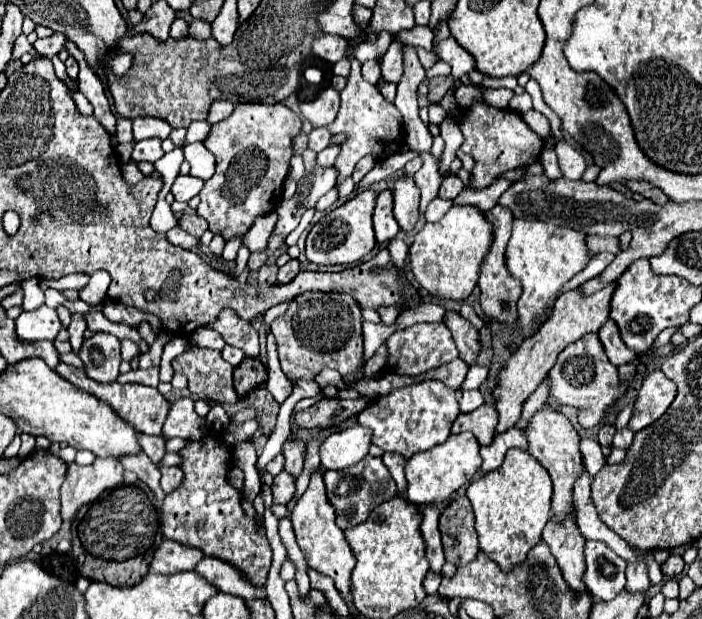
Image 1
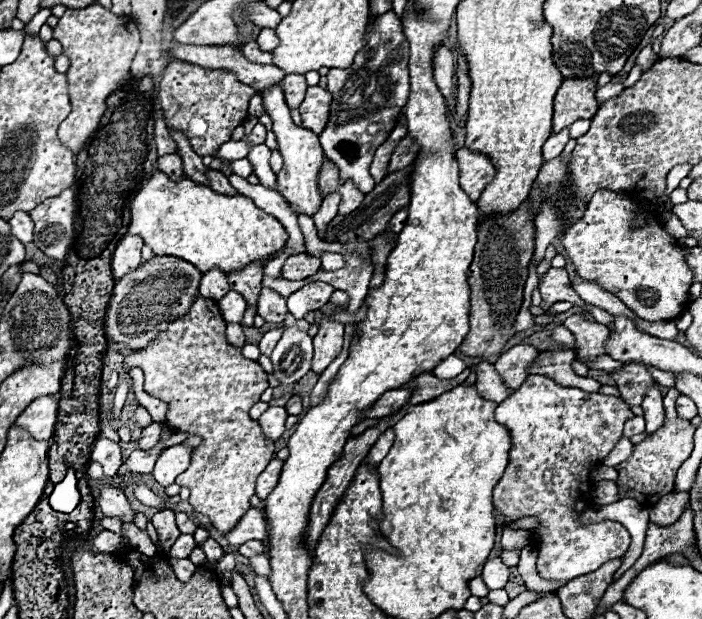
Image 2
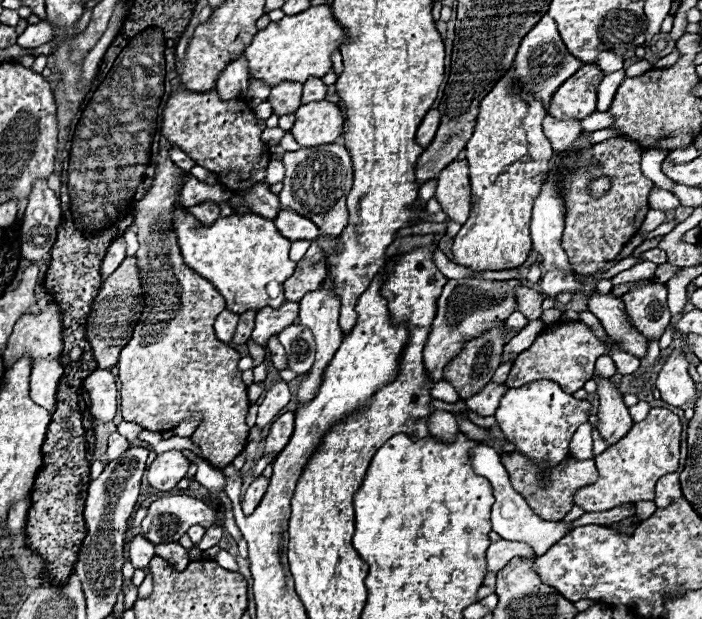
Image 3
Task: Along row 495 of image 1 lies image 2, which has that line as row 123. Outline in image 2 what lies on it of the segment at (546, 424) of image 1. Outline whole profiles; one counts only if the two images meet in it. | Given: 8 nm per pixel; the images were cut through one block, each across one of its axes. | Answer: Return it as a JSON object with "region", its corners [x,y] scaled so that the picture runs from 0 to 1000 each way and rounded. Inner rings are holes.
{"region":[[[849,123],[835,126],[835,129],[803,129],[789,158],[789,191],[786,191],[789,213],[809,207],[812,200],[818,200],[826,191],[843,191],[852,178],[852,165],[849,165],[846,152],[849,152]]]}

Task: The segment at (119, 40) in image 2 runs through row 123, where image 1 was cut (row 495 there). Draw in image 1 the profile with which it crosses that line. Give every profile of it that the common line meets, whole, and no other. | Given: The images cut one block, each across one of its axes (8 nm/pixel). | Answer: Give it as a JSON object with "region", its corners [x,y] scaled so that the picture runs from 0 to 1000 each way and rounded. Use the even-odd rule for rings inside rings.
{"region":[[[140,740],[128,753],[97,750],[88,782],[88,837],[103,840],[117,817],[131,814],[148,792],[171,785],[174,766],[177,756],[165,740]]]}

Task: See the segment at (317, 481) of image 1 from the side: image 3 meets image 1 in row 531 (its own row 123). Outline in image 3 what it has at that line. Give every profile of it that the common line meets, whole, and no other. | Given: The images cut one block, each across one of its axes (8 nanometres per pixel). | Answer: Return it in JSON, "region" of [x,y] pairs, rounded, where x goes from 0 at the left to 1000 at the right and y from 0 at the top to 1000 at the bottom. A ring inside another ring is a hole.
{"region":[[[442,165],[422,178],[422,194],[416,216],[427,236],[456,236],[473,233],[487,216],[487,178],[467,165]]]}

